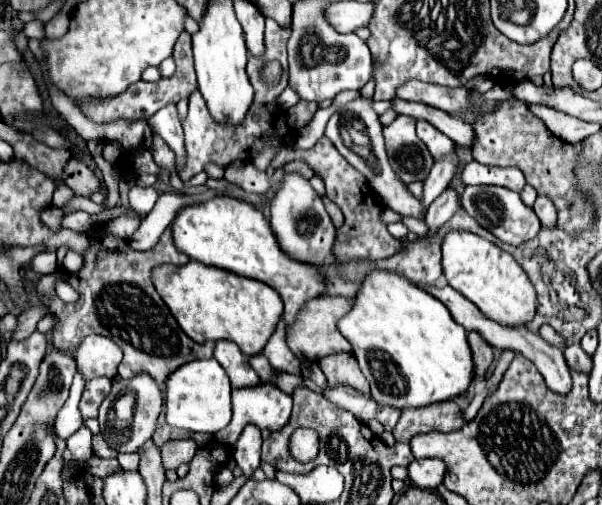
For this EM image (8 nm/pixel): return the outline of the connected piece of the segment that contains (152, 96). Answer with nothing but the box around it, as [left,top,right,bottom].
[76,32,196,124]

